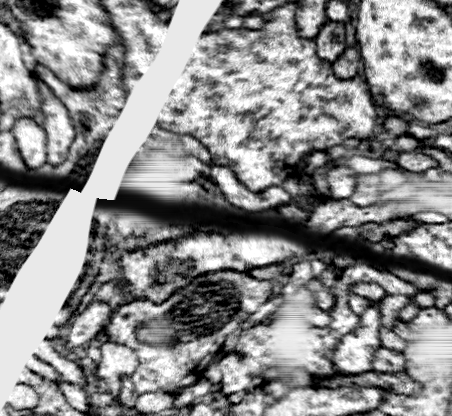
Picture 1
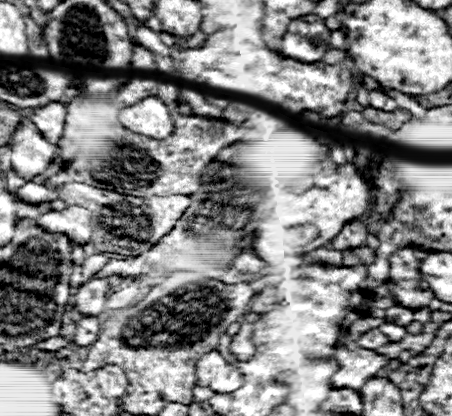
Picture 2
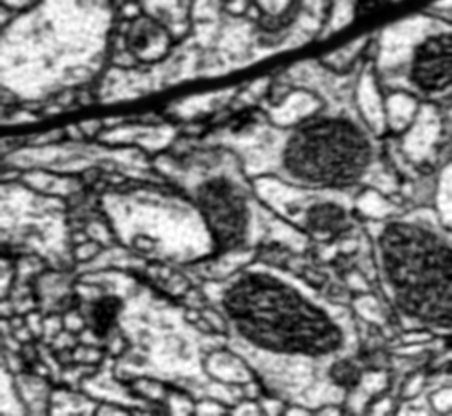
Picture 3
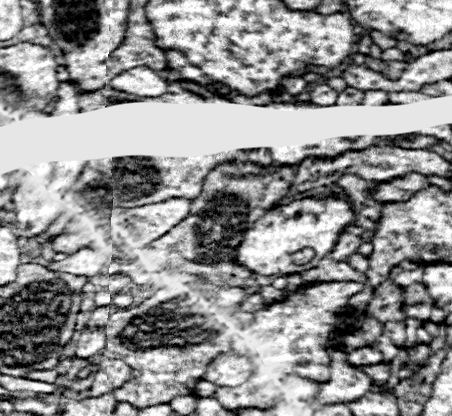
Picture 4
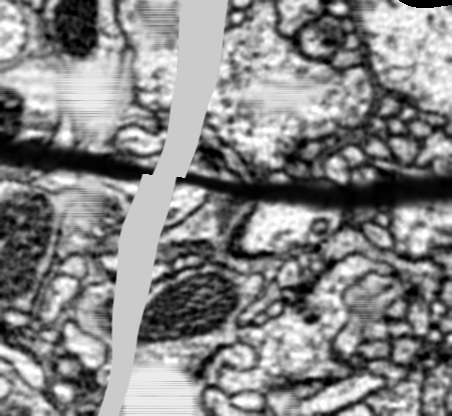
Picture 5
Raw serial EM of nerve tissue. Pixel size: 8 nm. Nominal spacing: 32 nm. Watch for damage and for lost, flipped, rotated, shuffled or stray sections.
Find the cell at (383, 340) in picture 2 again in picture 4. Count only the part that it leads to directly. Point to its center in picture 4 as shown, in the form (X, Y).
(366, 356)

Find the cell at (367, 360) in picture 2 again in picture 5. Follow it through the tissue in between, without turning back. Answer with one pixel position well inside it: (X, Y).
(363, 383)

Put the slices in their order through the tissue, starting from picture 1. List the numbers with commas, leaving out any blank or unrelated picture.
1, 5, 3, 4, 2

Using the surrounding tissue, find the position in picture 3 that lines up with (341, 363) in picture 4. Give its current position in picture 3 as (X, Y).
(103, 361)

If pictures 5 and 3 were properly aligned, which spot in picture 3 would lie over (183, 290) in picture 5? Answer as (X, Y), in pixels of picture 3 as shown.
(281, 295)

